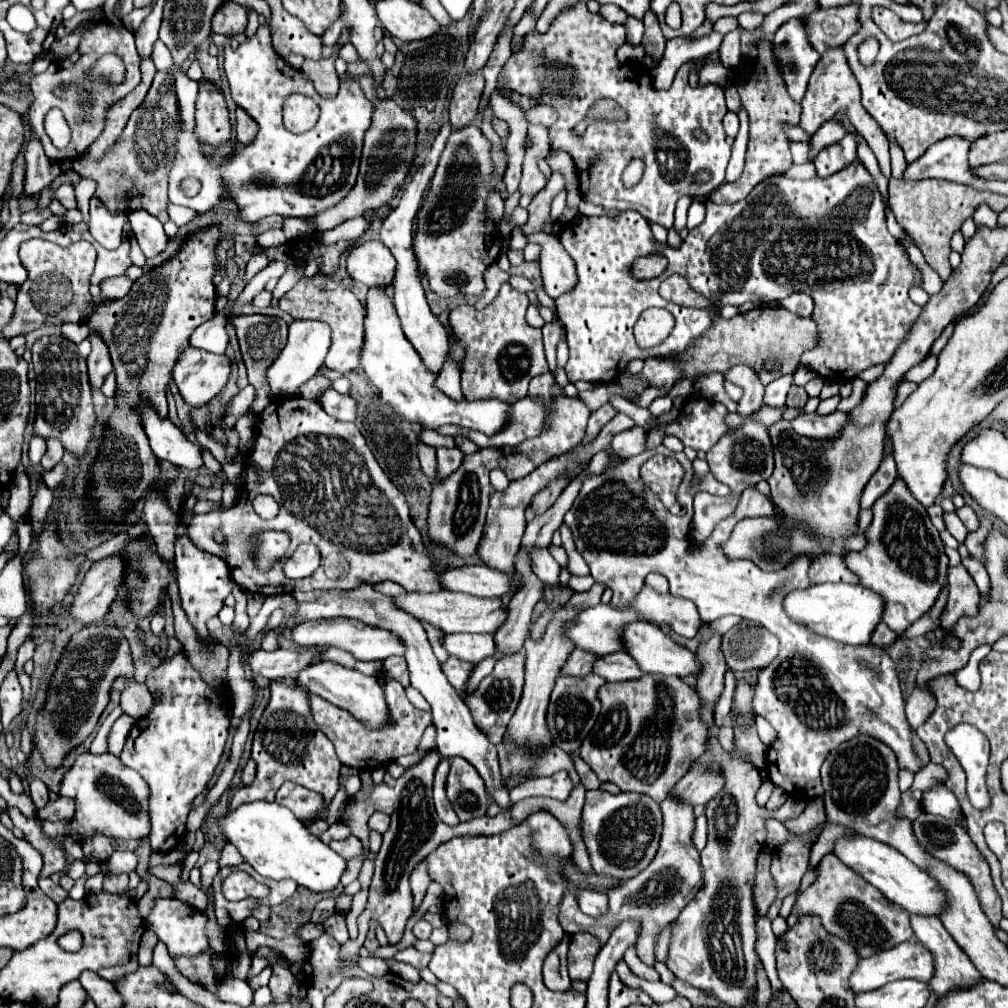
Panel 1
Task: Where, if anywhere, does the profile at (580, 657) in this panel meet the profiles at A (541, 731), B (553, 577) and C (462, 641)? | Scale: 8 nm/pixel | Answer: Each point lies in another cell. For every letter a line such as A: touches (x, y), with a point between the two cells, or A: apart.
A: touches (564, 661)
B: apart
C: apart

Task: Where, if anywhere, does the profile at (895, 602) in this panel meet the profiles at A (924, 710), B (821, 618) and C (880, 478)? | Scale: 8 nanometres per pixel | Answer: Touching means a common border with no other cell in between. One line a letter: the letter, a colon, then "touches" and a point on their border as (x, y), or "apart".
A: apart
B: touches (877, 593)
C: touches (883, 492)

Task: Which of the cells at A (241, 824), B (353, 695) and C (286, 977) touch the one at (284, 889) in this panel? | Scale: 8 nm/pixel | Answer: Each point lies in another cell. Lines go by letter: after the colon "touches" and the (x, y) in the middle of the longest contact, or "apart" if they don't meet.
A: touches (278, 879)
B: apart
C: apart

